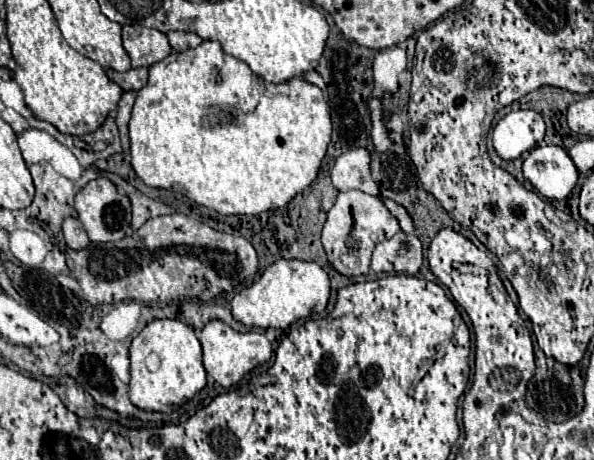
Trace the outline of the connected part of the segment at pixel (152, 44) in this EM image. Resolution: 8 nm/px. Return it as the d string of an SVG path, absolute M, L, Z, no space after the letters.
M124 26L122 42L124 42L126 54L132 60L132 68L138 68L138 66L148 68L172 52L166 34L146 26Z

